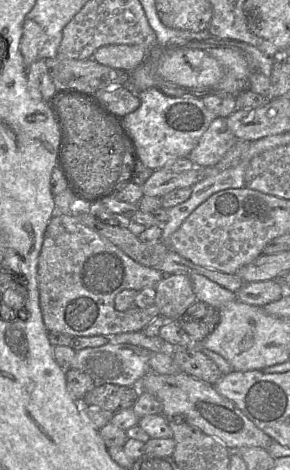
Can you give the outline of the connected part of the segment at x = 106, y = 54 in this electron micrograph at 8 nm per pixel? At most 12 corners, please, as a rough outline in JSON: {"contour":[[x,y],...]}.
{"contour":[[105,45],[92,58],[130,74],[145,61],[151,48]]}

